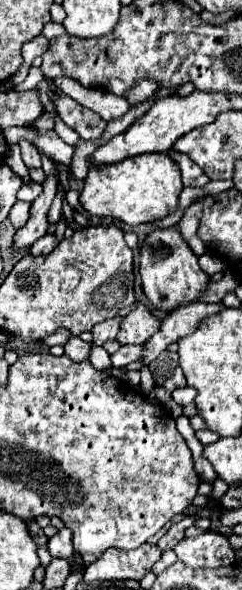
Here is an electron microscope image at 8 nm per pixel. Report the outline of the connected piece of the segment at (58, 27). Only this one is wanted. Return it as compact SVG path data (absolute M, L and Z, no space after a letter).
M49 21L48 23L46 23L46 25L44 25L42 30L42 35L49 40L52 38L59 37L64 33L66 33L64 26L54 21Z

